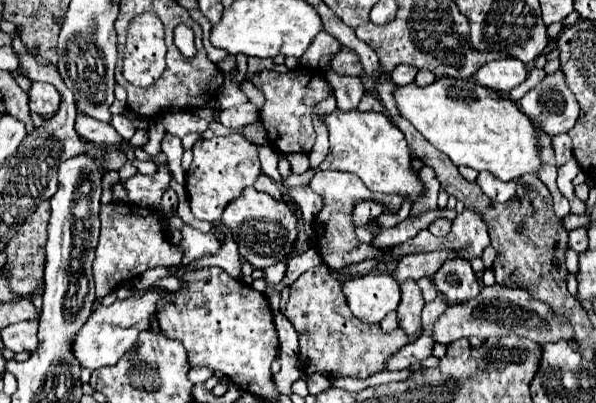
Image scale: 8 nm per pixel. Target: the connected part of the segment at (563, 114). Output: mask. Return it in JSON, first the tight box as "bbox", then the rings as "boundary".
{"bbox":[519,69,579,135],"boundary":[[[561,69],[545,75],[537,87],[525,93],[519,105],[523,113],[535,117],[549,135],[567,133],[579,117],[579,105],[565,83],[565,73]]]}

